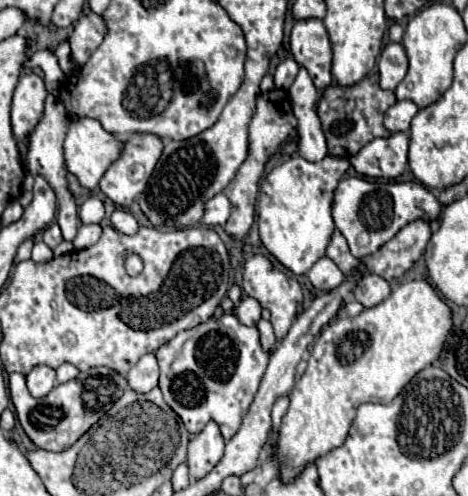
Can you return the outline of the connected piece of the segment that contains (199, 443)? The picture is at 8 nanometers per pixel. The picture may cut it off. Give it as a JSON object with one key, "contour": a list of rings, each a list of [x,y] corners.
{"contour":[[[209,422],[191,442],[189,442],[189,472],[193,478],[207,476],[223,458],[225,440],[221,436],[221,430],[215,422]]]}

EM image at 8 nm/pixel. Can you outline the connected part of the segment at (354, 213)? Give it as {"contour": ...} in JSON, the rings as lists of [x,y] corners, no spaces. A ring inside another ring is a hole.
{"contour":[[[345,178],[339,182],[333,198],[333,220],[337,230],[345,236],[349,242],[351,254],[355,258],[369,256],[371,252],[379,250],[385,242],[389,242],[405,224],[427,218],[433,220],[441,212],[441,206],[437,198],[431,194],[429,188],[425,188],[421,182],[367,182],[365,178]],[[359,208],[361,208],[361,220],[359,220]],[[361,232],[369,232],[369,244],[359,246],[357,236]]]}

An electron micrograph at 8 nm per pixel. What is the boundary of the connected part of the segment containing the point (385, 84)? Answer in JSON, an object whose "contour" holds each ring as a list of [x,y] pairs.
{"contour":[[[389,42],[379,58],[379,84],[383,90],[395,90],[397,84],[407,74],[407,54],[403,50],[403,44]]]}

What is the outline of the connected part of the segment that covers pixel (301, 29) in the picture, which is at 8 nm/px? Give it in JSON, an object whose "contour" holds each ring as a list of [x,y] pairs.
{"contour":[[[309,18],[295,22],[291,30],[291,52],[299,66],[307,68],[317,90],[333,84],[331,74],[331,42],[323,20]]]}

